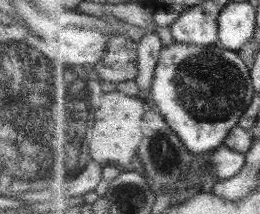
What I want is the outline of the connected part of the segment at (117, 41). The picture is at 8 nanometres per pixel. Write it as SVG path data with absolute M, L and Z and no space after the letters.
M111 35L107 45L103 59L91 68L93 74L114 84L137 79L138 43L127 35Z

